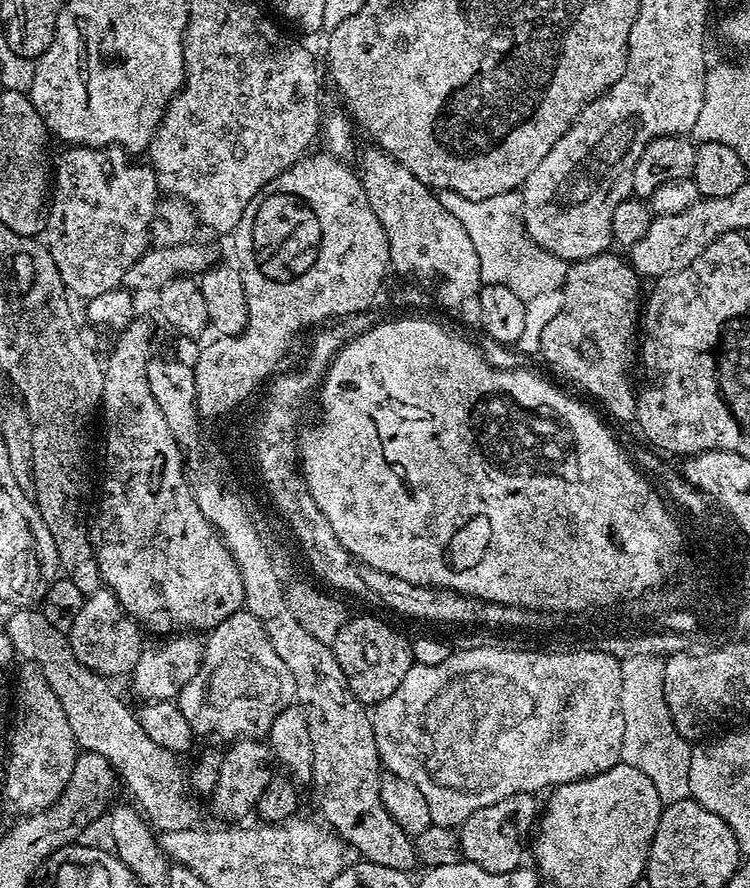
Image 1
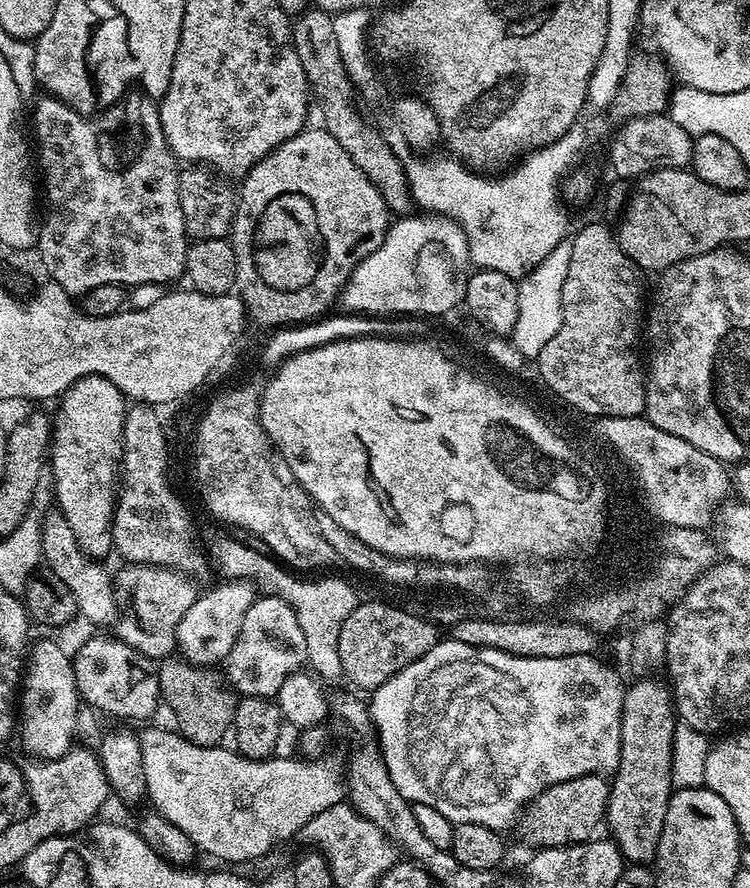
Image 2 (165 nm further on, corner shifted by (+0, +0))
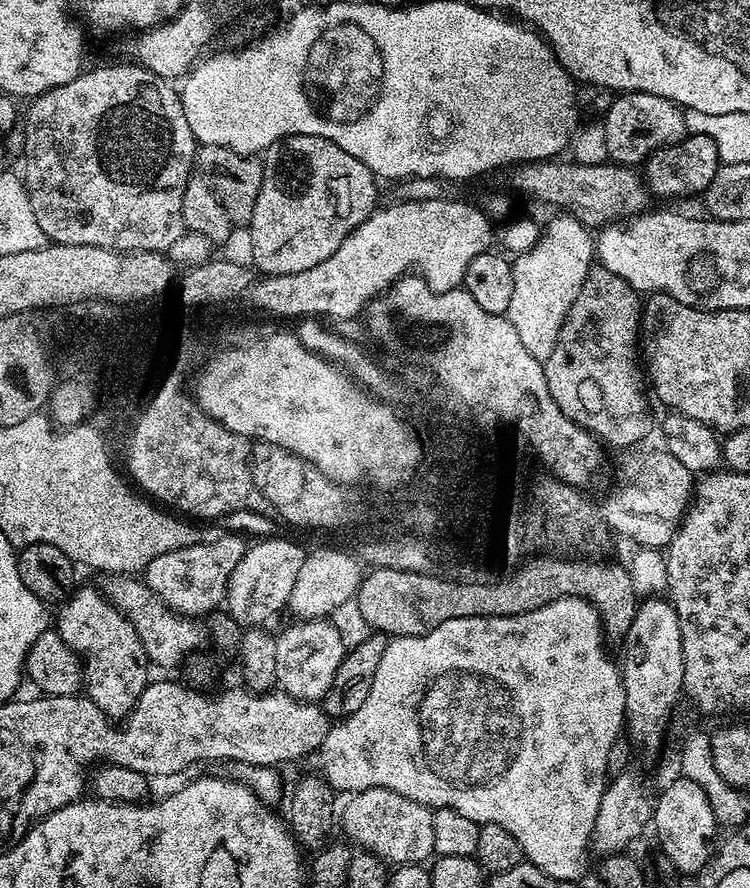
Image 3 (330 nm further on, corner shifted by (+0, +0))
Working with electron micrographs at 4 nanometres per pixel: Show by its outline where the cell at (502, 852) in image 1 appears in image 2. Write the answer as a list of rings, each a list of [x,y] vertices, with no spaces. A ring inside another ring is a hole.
[[[603,775],[579,776],[566,782],[558,782],[546,790],[537,794],[535,800],[520,813],[518,817],[518,829],[520,836],[528,844],[536,844],[537,849],[562,848],[565,844],[583,844],[597,835],[596,827],[601,827],[608,811],[609,781]]]

